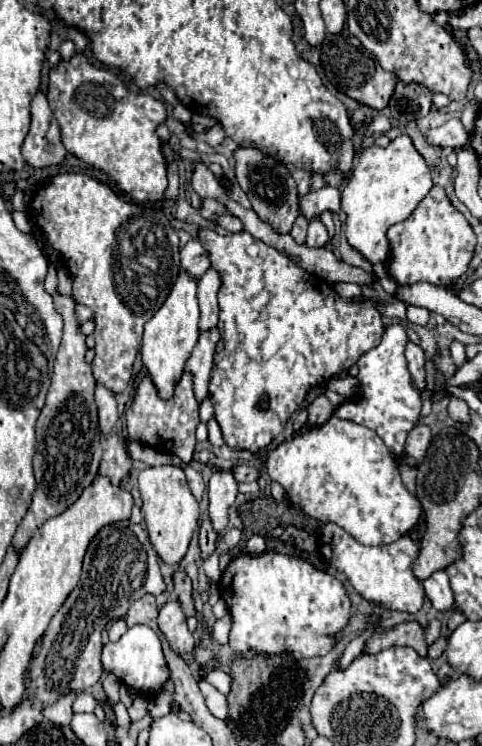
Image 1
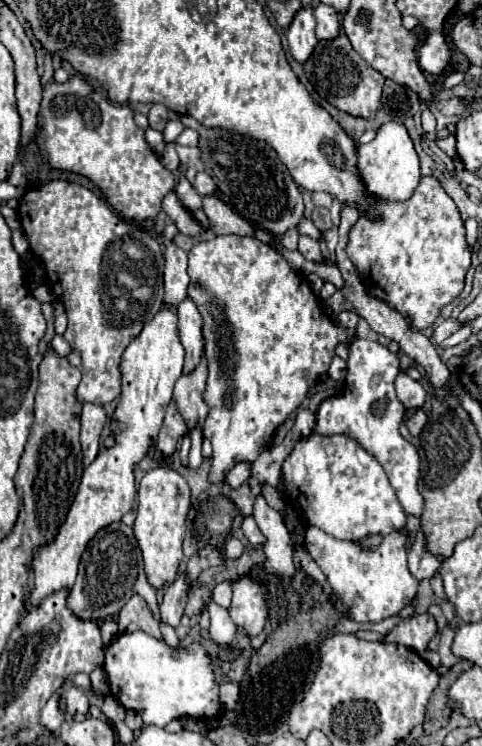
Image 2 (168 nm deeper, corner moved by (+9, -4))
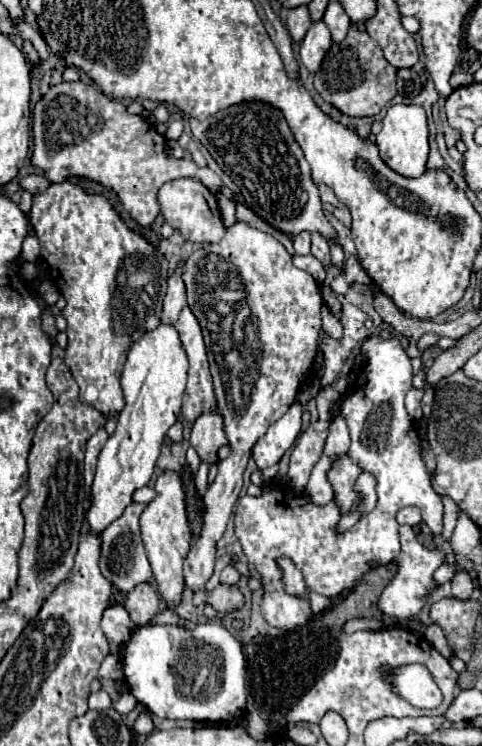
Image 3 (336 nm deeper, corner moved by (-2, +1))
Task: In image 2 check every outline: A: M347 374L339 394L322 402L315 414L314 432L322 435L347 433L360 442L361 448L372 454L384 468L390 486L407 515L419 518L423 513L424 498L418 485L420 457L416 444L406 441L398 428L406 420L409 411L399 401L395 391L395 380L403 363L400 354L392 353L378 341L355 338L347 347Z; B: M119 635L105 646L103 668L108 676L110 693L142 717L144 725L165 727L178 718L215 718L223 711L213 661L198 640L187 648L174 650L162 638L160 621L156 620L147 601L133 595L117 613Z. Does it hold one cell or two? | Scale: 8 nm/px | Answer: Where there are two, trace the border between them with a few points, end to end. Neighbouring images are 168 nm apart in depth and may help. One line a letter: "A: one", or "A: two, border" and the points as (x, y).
A: one
B: two, border (119, 634), (121, 632), (143, 631), (162, 640)

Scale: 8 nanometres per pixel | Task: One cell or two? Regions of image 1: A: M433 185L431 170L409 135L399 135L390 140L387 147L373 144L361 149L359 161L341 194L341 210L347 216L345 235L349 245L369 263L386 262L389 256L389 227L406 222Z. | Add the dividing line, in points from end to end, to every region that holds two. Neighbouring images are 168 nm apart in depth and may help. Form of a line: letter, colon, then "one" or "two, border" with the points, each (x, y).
A: one

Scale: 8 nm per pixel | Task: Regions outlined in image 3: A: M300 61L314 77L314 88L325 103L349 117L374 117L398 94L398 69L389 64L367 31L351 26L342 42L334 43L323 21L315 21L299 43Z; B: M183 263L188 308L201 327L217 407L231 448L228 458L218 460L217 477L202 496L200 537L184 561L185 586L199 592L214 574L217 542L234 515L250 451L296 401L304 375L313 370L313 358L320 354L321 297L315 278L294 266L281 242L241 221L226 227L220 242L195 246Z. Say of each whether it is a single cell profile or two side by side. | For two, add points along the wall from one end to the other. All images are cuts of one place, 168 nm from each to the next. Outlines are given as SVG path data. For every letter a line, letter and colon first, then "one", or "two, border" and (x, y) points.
A: two, border (333, 42), (322, 59), (313, 75)
B: one

